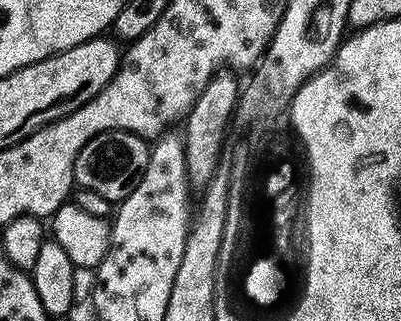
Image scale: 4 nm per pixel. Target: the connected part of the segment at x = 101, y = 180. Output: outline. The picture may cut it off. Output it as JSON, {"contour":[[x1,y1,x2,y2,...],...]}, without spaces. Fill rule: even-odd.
{"contour":[[103,131,99,135,93,136,81,149,80,160,75,169,76,184,84,191,101,193,101,197,105,197,112,205,118,205,123,202,125,197,129,197,129,193,133,193,135,184,142,177,150,156,151,149,144,136,135,135,132,131]]}

